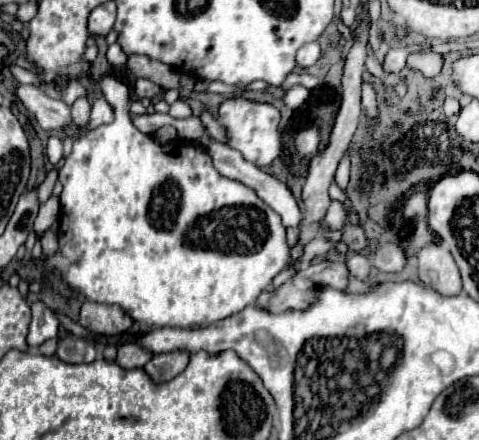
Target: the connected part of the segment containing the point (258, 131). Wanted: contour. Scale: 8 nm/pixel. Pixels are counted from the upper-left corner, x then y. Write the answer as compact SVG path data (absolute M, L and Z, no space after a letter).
M233 98L219 106L219 122L229 132L229 146L239 150L245 160L257 166L269 166L281 154L281 138L277 132L279 112L271 104L257 104L245 98Z

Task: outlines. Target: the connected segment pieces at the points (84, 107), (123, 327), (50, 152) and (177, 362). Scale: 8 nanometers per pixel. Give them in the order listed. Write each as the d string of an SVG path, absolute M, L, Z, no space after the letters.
M77 98L75 104L71 106L71 124L81 128L89 122L89 110L91 110L91 104L87 98Z
M83 302L79 324L89 328L95 334L103 336L115 336L121 332L127 332L133 324L129 314L125 314L119 306L99 304L99 302Z
M51 136L51 138L49 138L49 142L47 142L45 152L47 152L49 162L55 166L55 164L57 164L57 162L63 158L63 144L61 144L61 138Z
M169 352L169 354L157 354L153 356L145 366L143 370L149 374L149 378L155 382L155 384L161 384L161 382L169 382L173 380L177 374L181 374L185 370L189 362L189 354L187 352Z

